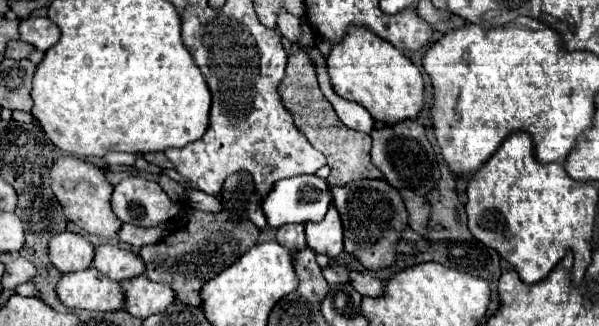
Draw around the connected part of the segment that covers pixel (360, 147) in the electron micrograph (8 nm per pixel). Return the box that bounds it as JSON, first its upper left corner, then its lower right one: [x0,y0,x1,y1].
[278,54,382,186]

